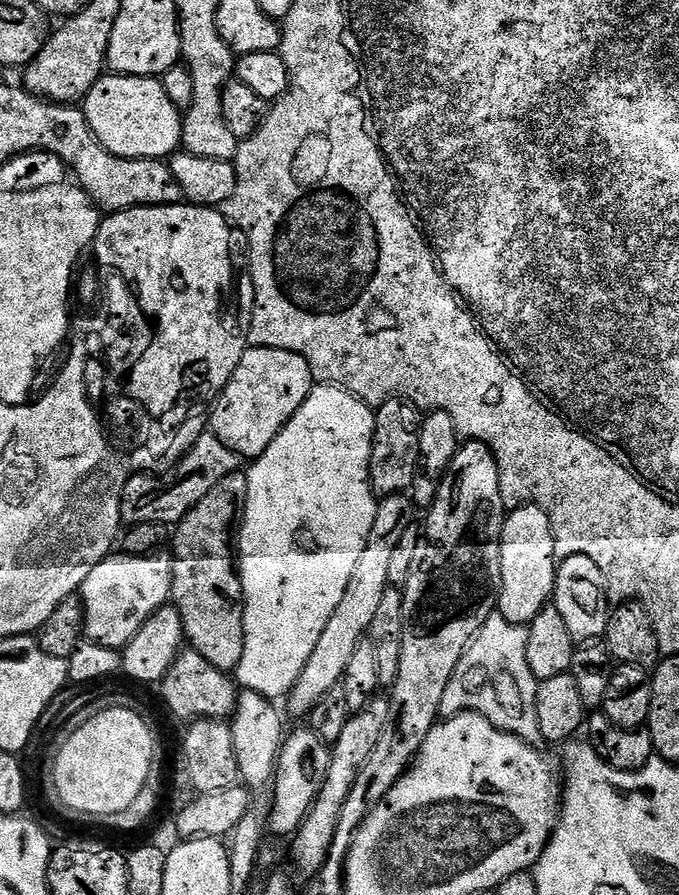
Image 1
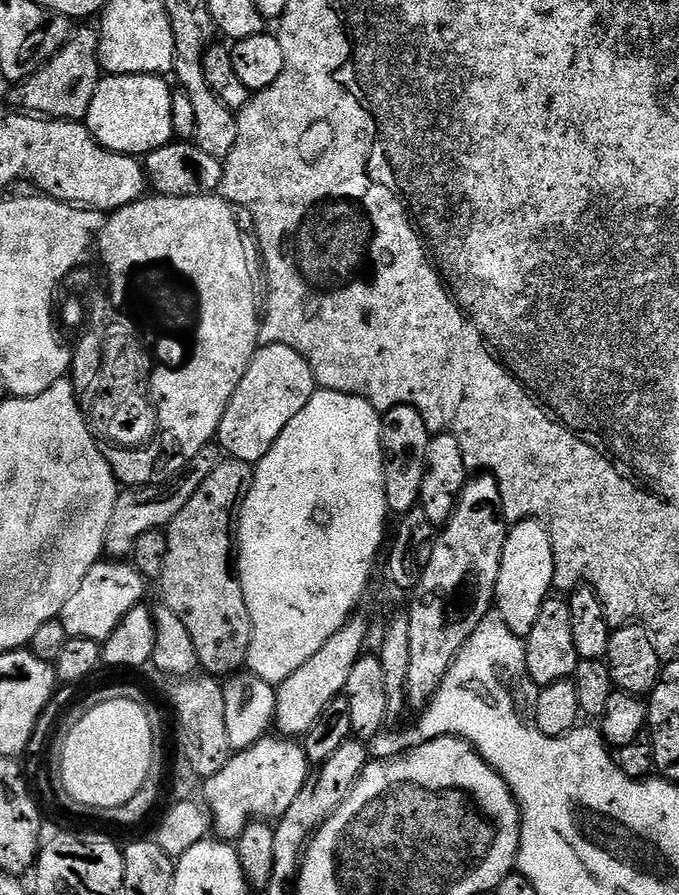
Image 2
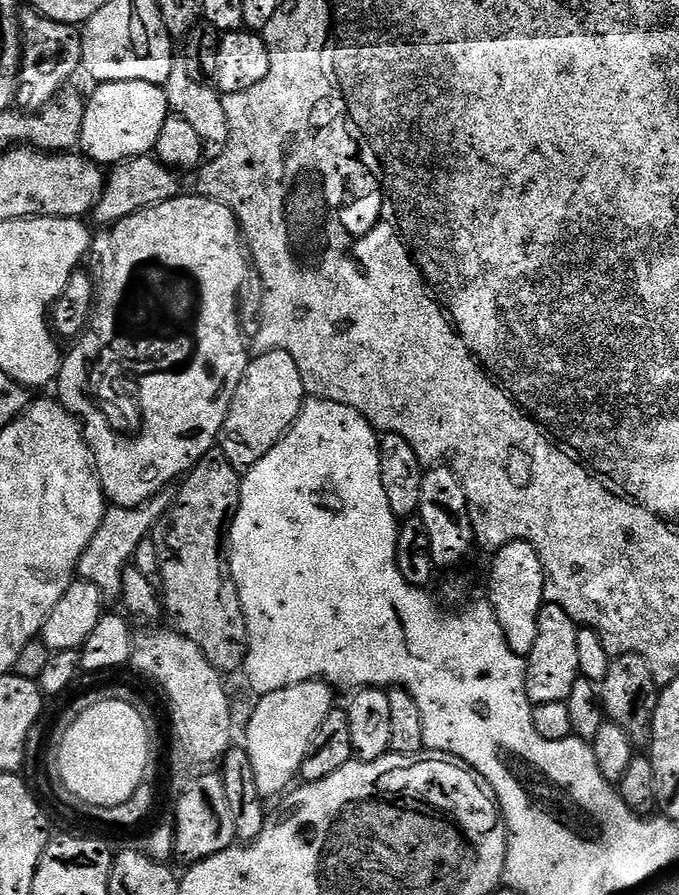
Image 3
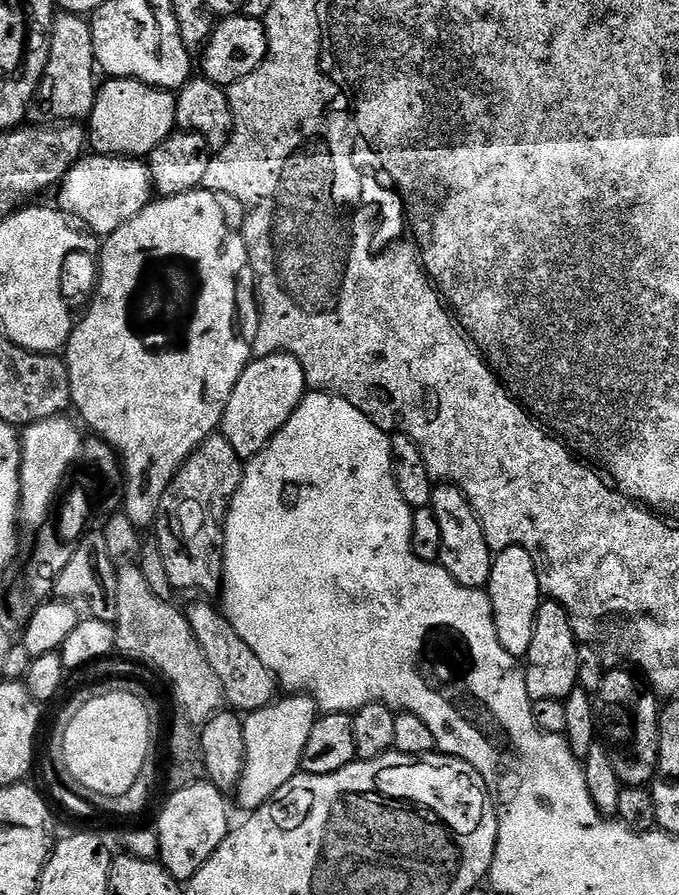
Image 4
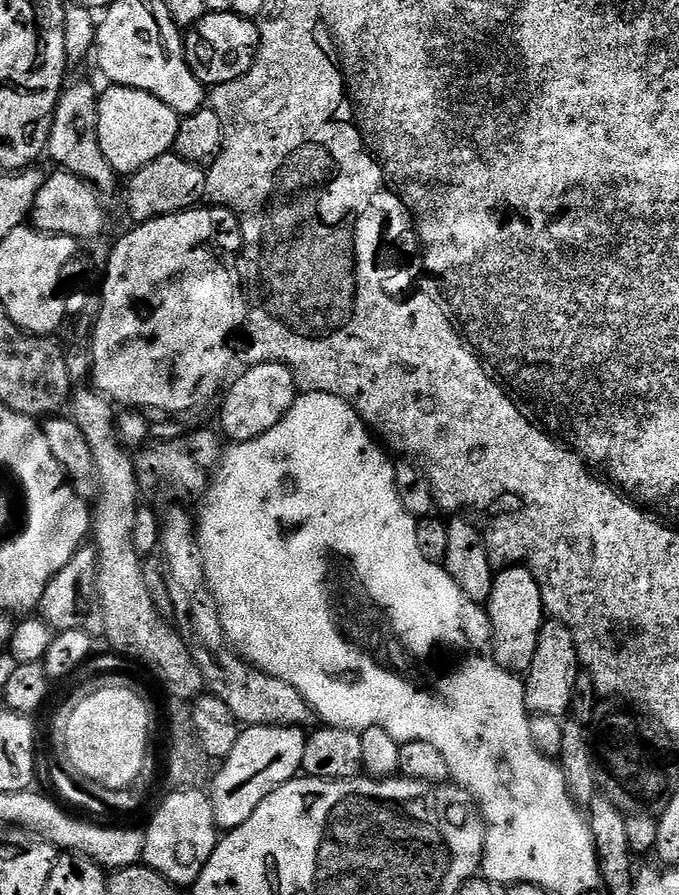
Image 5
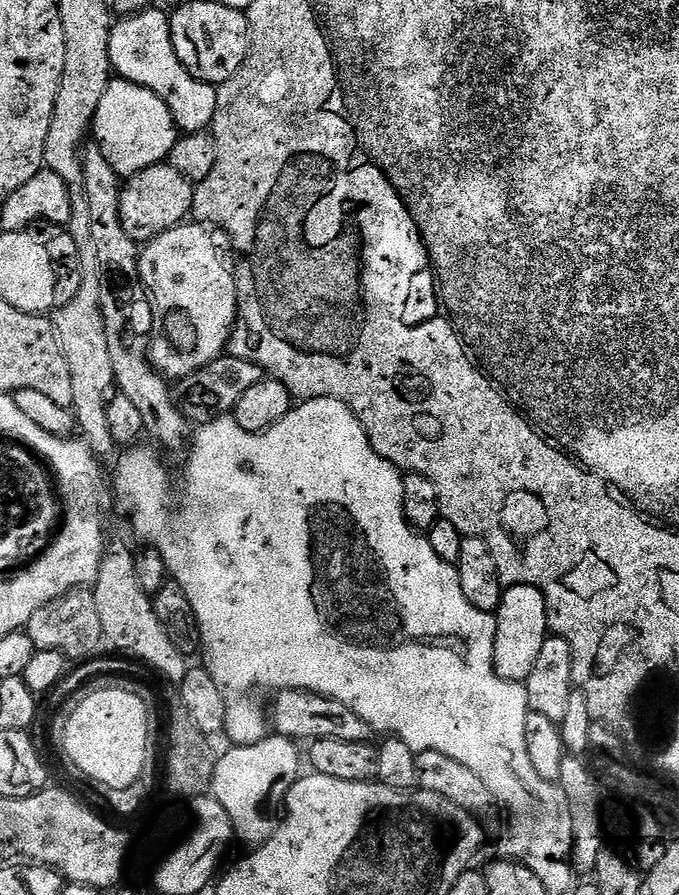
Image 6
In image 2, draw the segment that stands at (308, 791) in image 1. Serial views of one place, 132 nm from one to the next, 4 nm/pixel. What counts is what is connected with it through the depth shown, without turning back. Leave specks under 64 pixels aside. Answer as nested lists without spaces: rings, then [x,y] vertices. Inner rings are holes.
[[[268,734],[249,748],[229,755],[226,766],[203,781],[203,803],[212,818],[215,835],[225,842],[237,840],[250,822],[279,820],[308,781],[310,765],[303,747],[295,739],[275,740],[273,736]]]

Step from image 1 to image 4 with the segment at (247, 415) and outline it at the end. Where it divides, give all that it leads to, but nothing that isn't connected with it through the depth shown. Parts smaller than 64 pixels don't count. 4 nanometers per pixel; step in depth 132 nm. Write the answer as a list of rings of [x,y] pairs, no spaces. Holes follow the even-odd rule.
[[[275,352],[272,356],[262,356],[253,359],[245,368],[234,386],[234,394],[230,394],[230,402],[226,402],[222,434],[234,446],[241,458],[251,458],[260,455],[276,435],[284,429],[286,422],[294,414],[294,410],[305,398],[308,383],[302,362],[285,352]]]

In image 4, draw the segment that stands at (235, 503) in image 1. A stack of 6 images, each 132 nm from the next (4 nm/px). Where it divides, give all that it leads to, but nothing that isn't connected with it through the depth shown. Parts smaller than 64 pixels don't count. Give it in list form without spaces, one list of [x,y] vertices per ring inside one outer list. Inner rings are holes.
[[[223,434],[207,436],[194,450],[192,457],[178,470],[178,474],[166,486],[166,494],[162,494],[162,502],[158,506],[154,539],[160,544],[162,562],[166,562],[166,574],[170,574],[170,582],[177,593],[200,592],[201,597],[212,598],[221,591],[224,582],[224,524],[228,520],[228,508],[232,504],[234,494],[244,476],[245,461],[230,446]]]

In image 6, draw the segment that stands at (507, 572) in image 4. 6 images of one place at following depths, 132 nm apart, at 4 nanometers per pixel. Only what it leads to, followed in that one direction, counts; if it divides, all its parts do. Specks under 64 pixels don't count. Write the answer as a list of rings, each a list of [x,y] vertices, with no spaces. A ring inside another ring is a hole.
[[[513,584],[503,589],[496,617],[496,637],[494,638],[494,670],[503,680],[524,684],[534,670],[534,661],[542,650],[542,642],[550,635],[548,611],[543,594],[529,584]]]

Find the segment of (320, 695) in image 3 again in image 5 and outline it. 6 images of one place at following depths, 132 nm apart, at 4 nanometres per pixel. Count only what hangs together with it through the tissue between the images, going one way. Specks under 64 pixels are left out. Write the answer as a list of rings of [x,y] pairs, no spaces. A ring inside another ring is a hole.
[[[248,726],[241,731],[234,750],[219,765],[218,771],[210,780],[212,809],[218,818],[236,816],[243,818],[254,814],[258,806],[274,790],[286,782],[297,779],[302,769],[302,754],[306,750],[308,736],[303,727],[271,728],[270,726]]]

